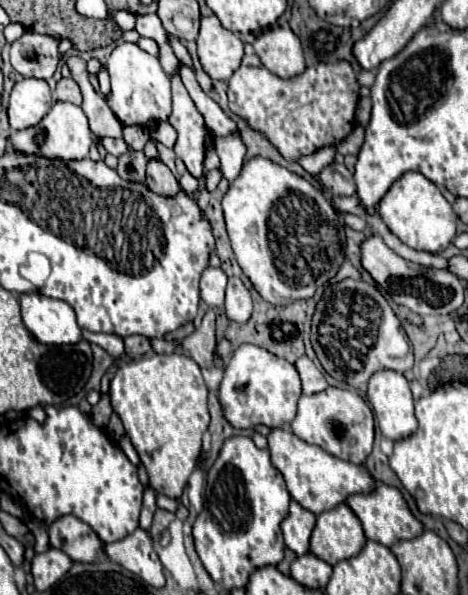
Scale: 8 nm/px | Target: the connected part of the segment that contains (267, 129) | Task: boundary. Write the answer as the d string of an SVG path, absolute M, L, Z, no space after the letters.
M246 53L228 81L232 113L242 117L254 131L260 131L290 163L304 155L312 155L320 147L338 145L352 133L356 125L354 113L358 93L360 83L350 61L318 63L298 77L280 79L262 65L256 53Z

